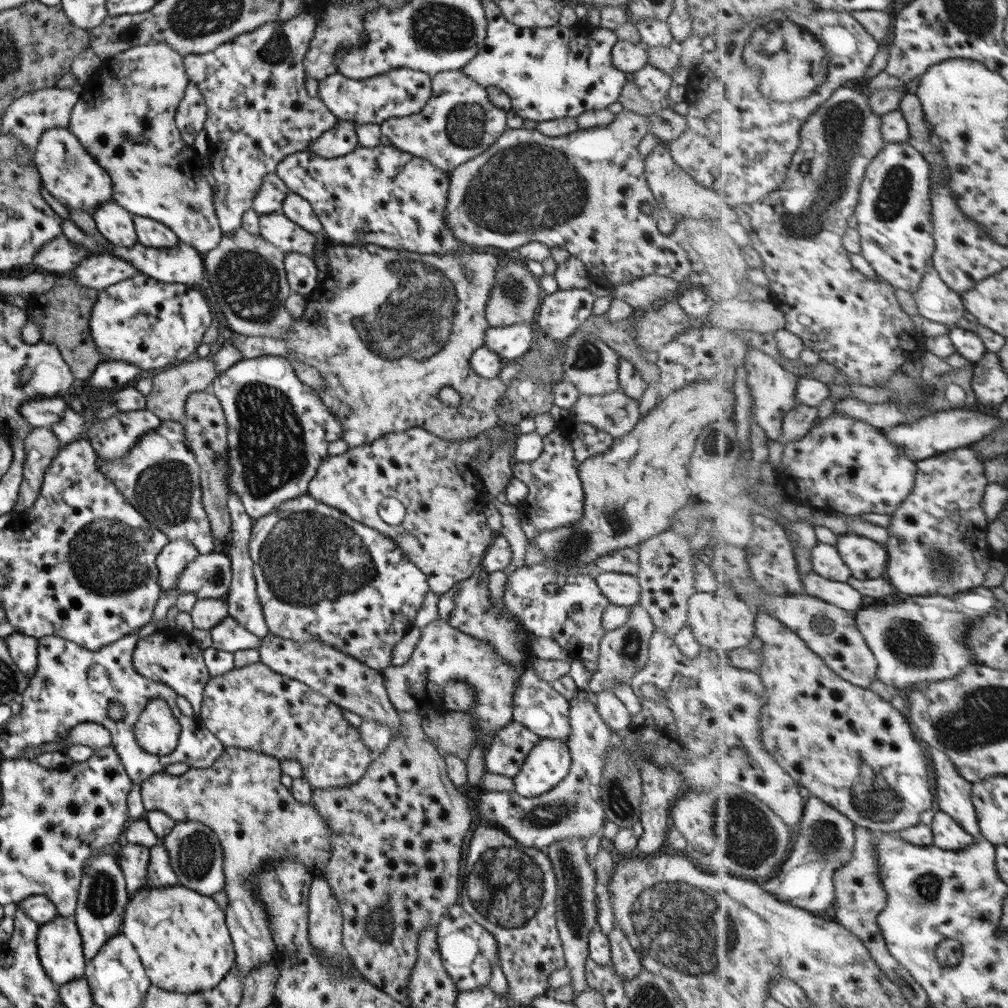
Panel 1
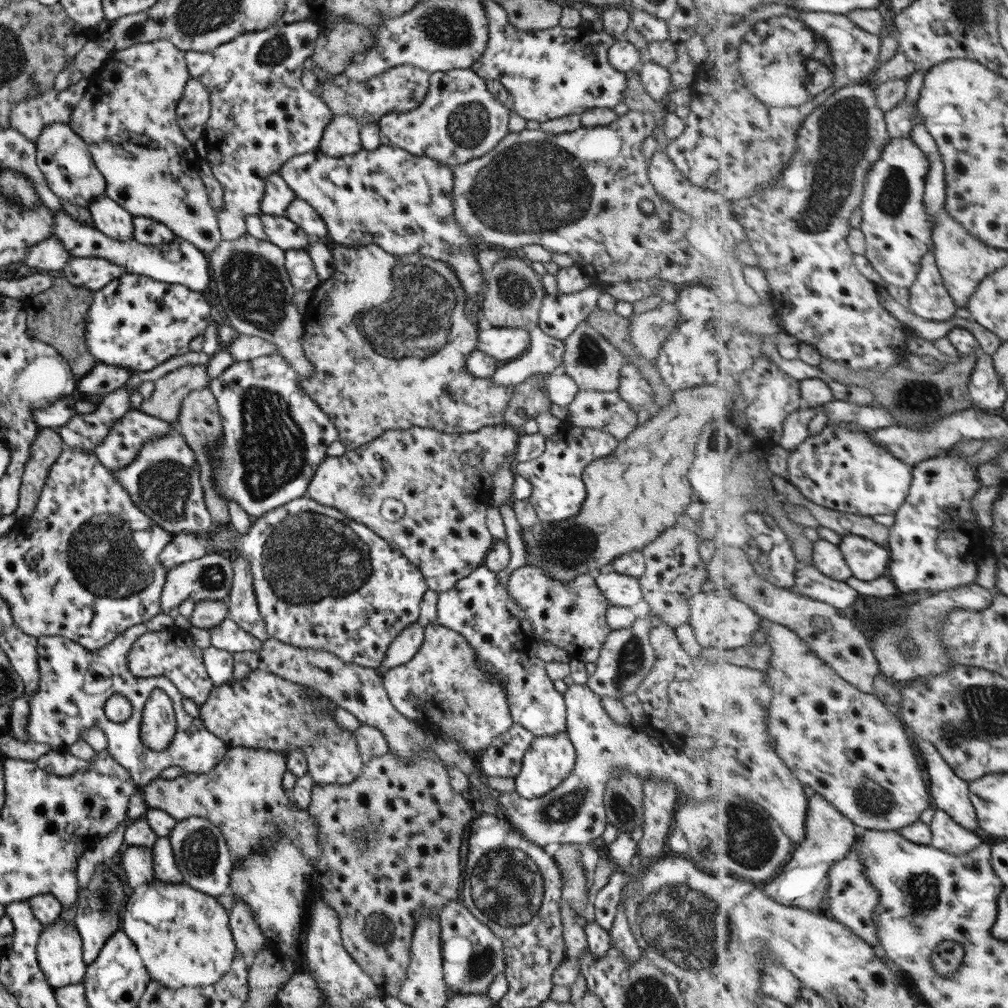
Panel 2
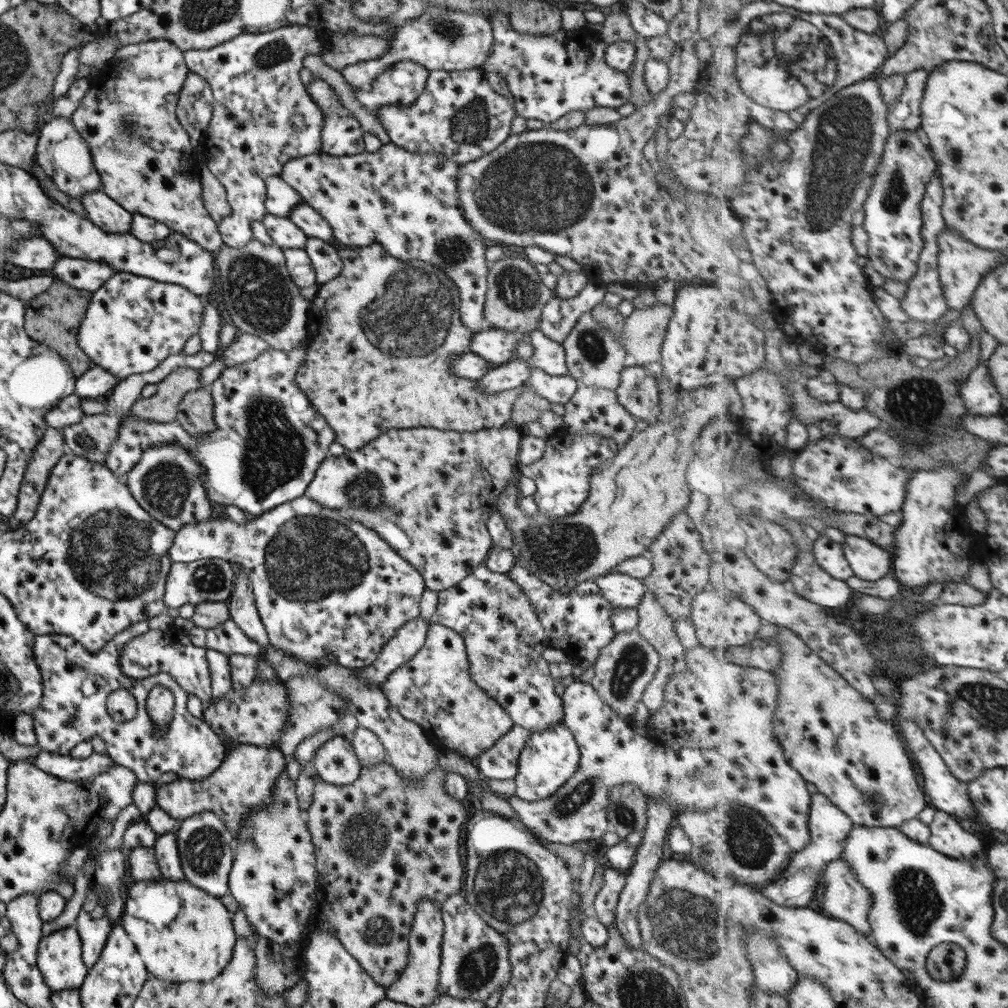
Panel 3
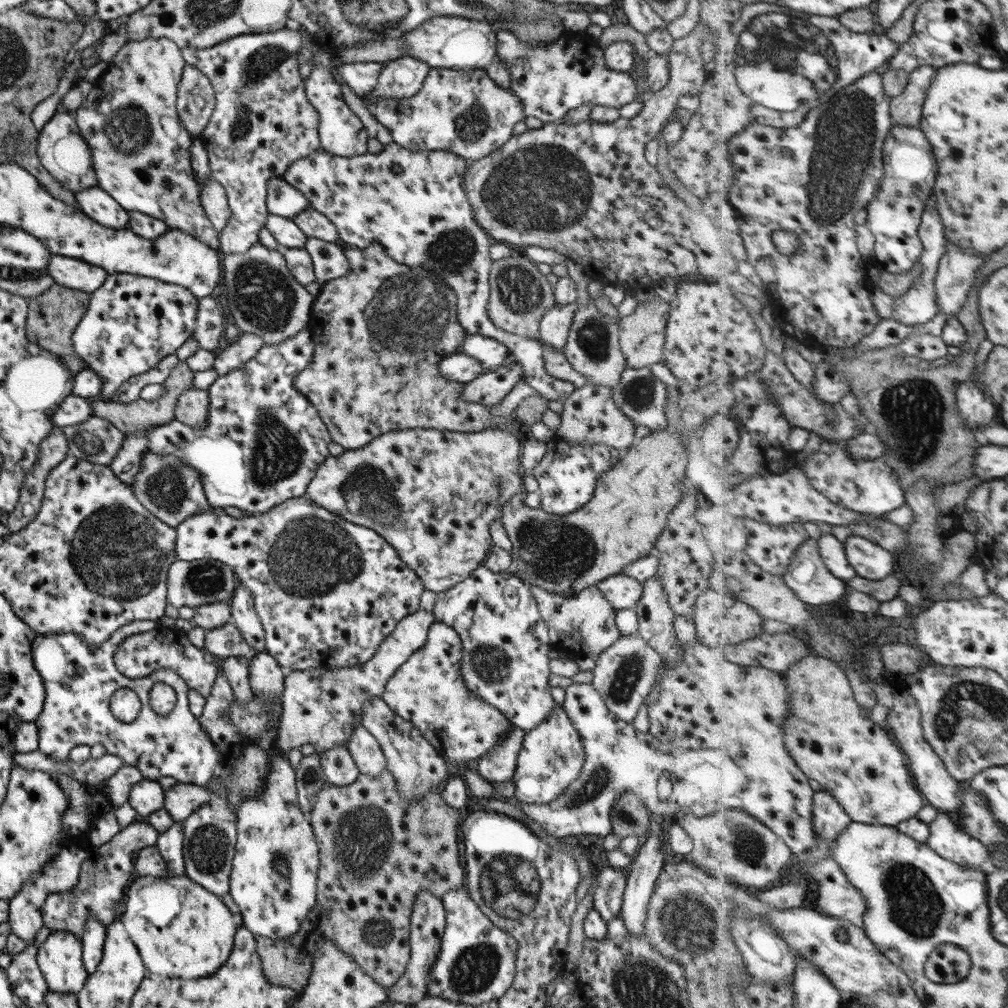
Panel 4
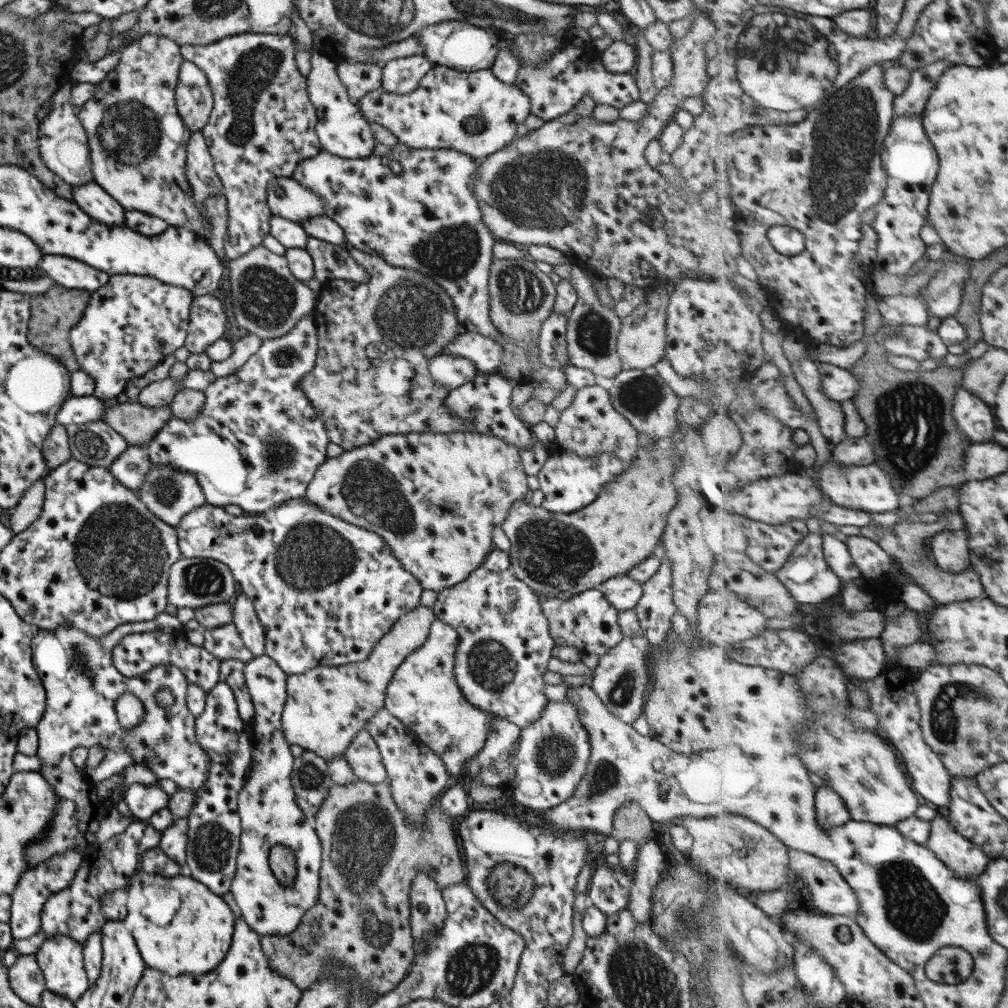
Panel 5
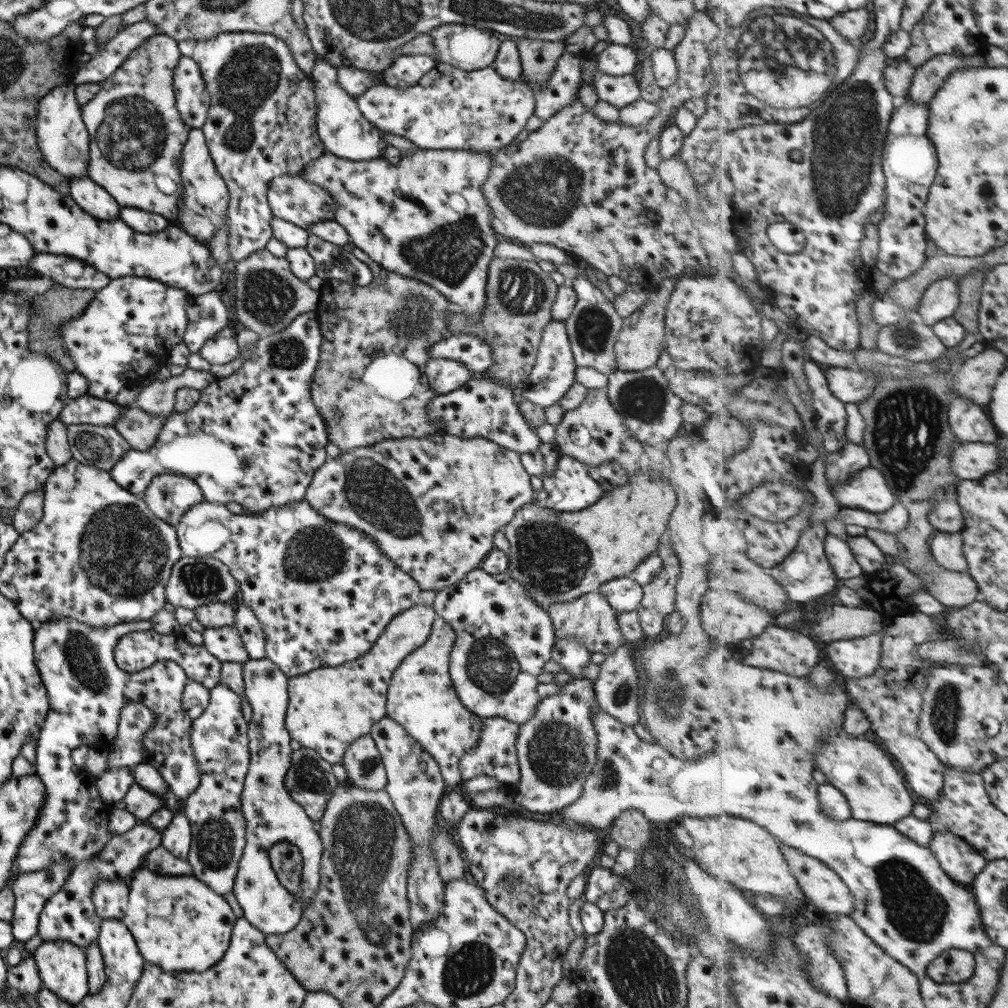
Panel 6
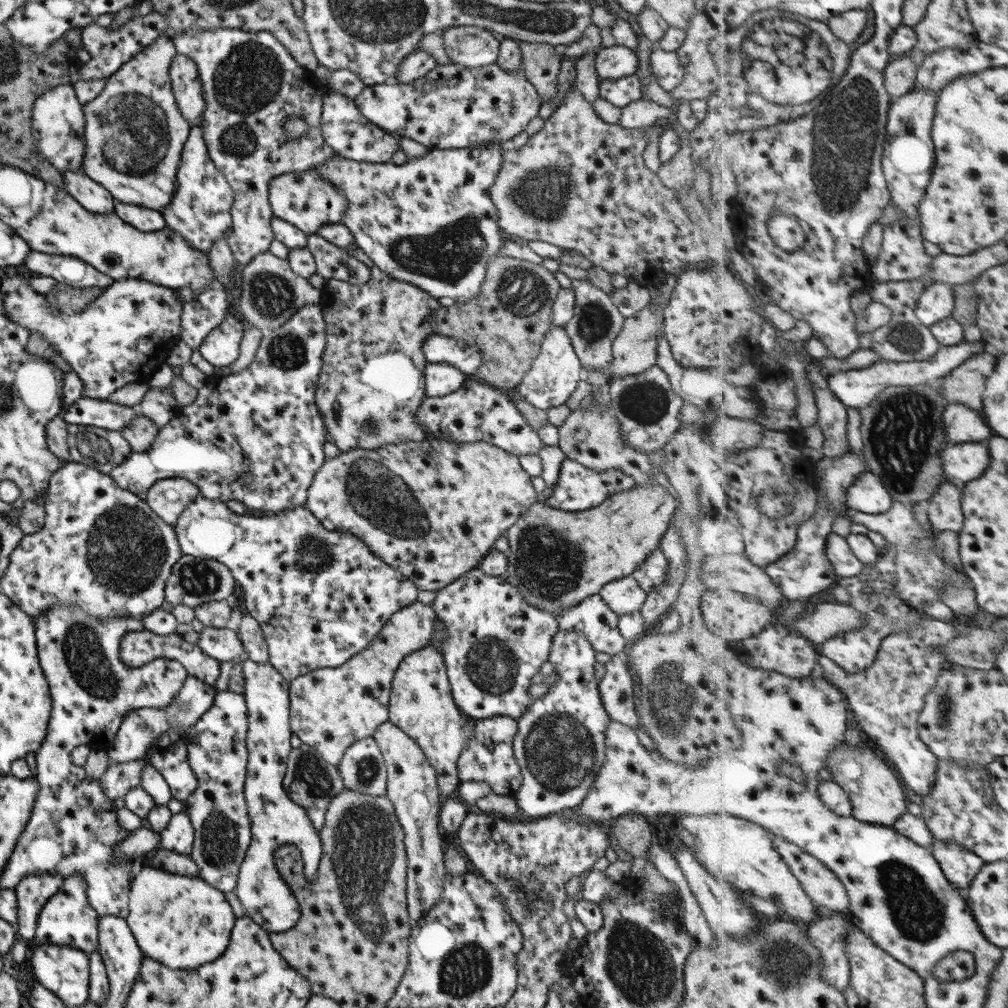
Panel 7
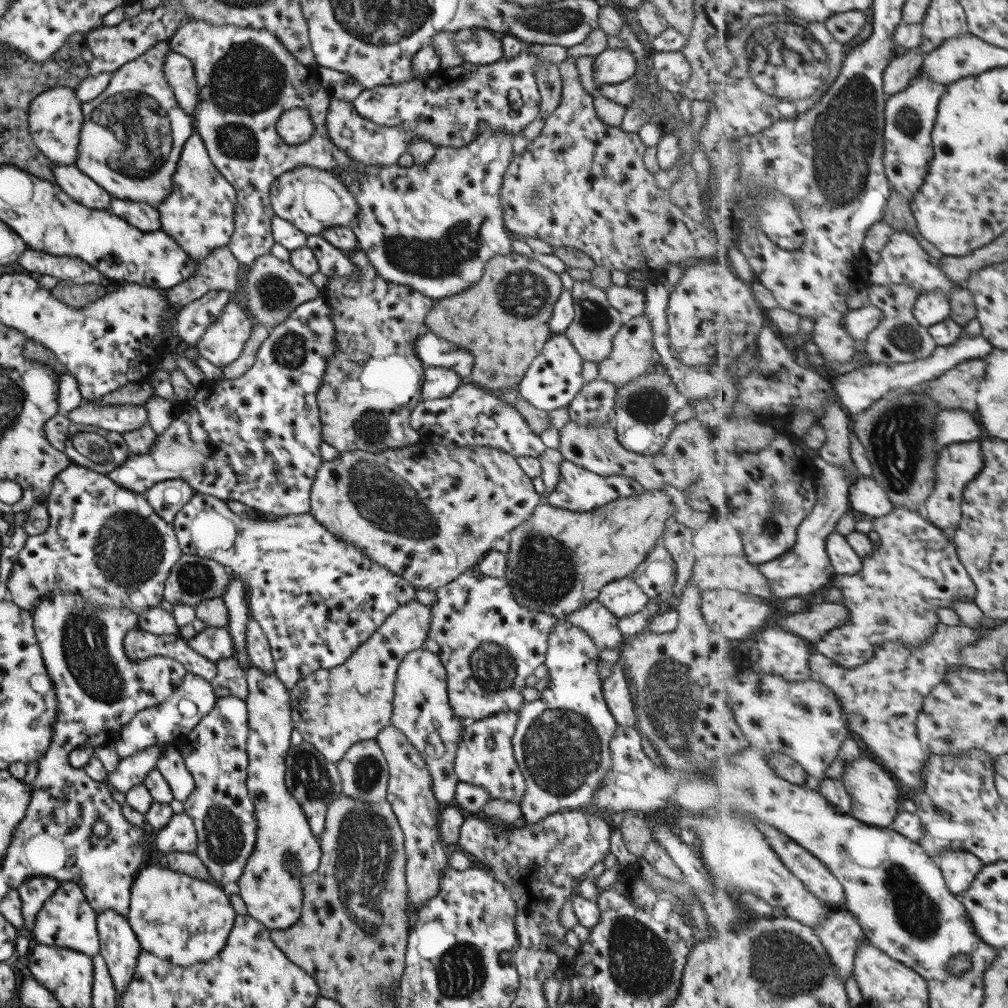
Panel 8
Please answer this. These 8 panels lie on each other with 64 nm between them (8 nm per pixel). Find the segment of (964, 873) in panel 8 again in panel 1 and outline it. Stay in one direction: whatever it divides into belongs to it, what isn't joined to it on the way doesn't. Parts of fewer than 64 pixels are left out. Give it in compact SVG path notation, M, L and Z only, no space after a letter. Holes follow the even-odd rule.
M941 810L935 815L931 828L934 845L945 850L965 850L981 839L971 835L949 813Z

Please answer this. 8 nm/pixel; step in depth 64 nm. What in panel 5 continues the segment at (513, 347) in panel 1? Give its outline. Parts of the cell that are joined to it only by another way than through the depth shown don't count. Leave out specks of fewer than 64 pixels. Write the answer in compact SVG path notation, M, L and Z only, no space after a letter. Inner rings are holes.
M461 331L457 337L449 341L449 344L441 347L441 355L467 358L475 364L477 370L487 374L499 365L501 349L502 346L491 337Z

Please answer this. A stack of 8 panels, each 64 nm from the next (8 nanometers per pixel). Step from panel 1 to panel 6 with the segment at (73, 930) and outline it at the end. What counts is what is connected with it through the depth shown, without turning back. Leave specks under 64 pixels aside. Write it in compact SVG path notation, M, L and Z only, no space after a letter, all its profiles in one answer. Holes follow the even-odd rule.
M63 940L42 942L31 954L31 959L36 966L41 987L49 990L67 1005L80 1004L88 994L84 949Z

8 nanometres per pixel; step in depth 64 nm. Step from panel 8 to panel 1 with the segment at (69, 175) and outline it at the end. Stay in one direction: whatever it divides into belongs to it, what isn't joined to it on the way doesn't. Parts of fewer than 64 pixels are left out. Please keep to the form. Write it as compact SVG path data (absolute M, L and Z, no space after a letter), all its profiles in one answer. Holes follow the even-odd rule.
M115 201L99 203L90 215L97 232L112 245L129 247L137 243L132 214L117 206Z

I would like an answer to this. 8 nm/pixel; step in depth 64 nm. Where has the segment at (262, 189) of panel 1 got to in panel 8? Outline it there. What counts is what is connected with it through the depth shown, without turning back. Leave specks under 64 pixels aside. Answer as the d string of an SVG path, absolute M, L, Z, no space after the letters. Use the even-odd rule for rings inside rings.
M309 166L295 167L273 180L269 202L275 217L290 222L306 235L319 235L335 226L354 226L357 216L357 203L341 176L337 176L335 171Z

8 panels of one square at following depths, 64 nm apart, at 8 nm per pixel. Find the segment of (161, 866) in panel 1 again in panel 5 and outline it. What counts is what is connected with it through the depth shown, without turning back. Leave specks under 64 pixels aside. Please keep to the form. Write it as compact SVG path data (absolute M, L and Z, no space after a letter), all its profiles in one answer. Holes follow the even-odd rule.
M173 817L171 824L160 831L158 847L169 859L179 866L185 866L185 846L187 846L186 817Z

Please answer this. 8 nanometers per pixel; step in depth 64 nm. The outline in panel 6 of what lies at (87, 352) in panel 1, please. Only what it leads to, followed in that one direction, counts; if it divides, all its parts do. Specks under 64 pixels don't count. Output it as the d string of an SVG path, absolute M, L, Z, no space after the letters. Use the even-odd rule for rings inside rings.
M52 282L52 286L41 294L30 294L35 316L31 314L31 318L27 322L27 348L31 348L31 352L35 352L35 354L51 358L66 373L73 372L75 366L73 366L73 361L69 358L69 354L67 354L67 350L63 346L63 340L59 338L57 330L59 329L59 324L79 316L87 308L93 296L95 296L94 290L67 288L55 282Z

